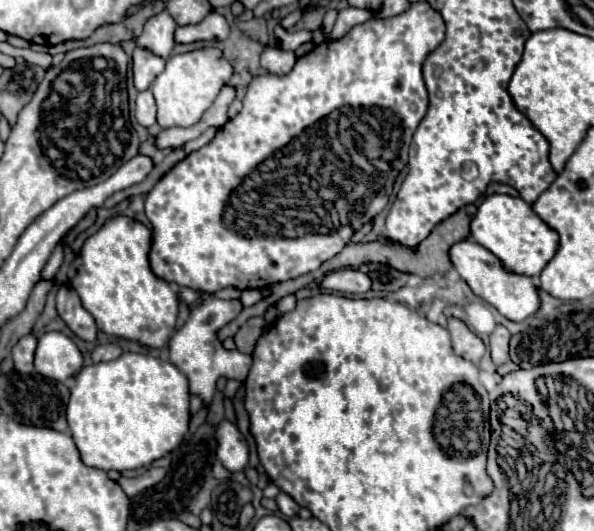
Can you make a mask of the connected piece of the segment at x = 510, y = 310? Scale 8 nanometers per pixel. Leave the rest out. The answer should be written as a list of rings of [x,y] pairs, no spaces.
[[[471,238],[455,242],[449,248],[449,258],[453,262],[453,268],[469,284],[473,294],[477,294],[479,298],[483,298],[485,302],[495,306],[505,318],[519,322],[519,320],[525,320],[527,316],[531,316],[539,308],[539,296],[537,296],[537,290],[535,290],[531,278],[507,272],[487,248],[473,242]]]

